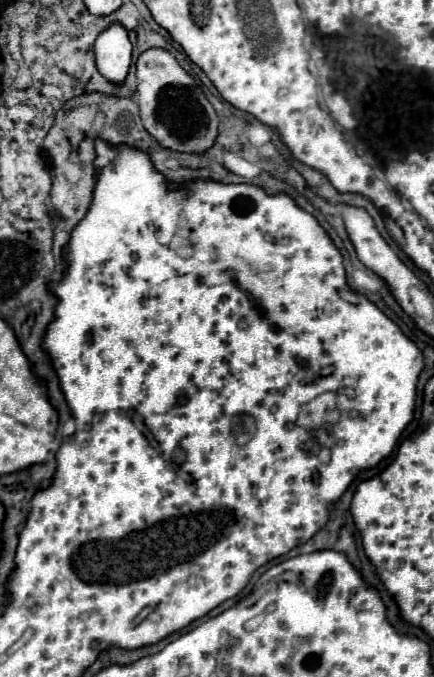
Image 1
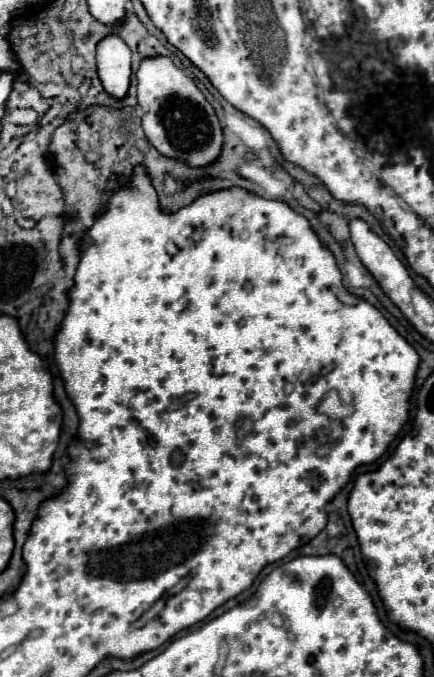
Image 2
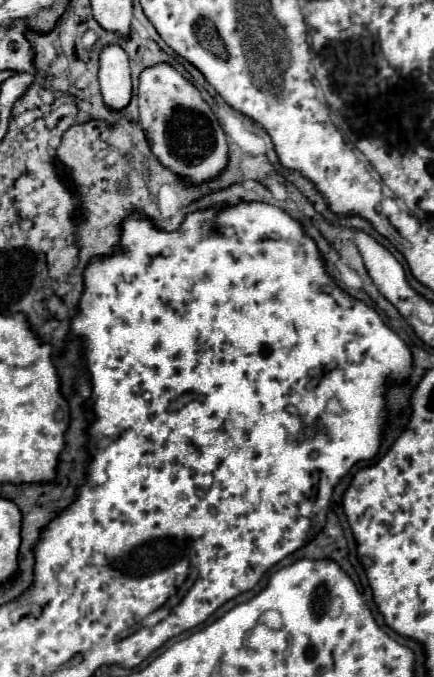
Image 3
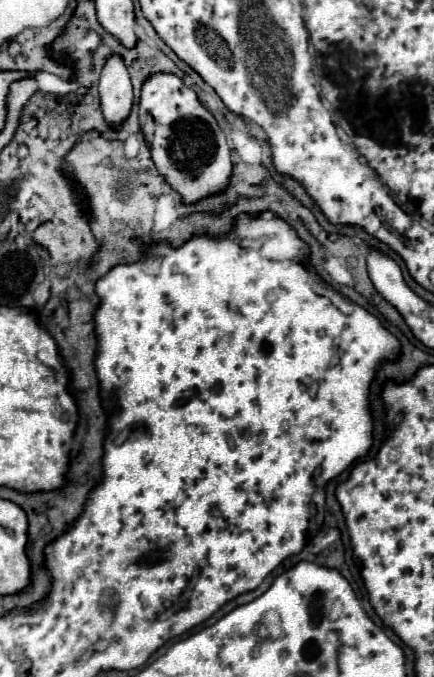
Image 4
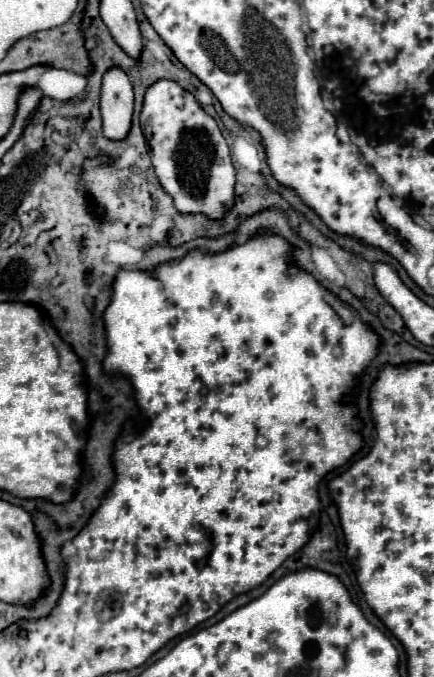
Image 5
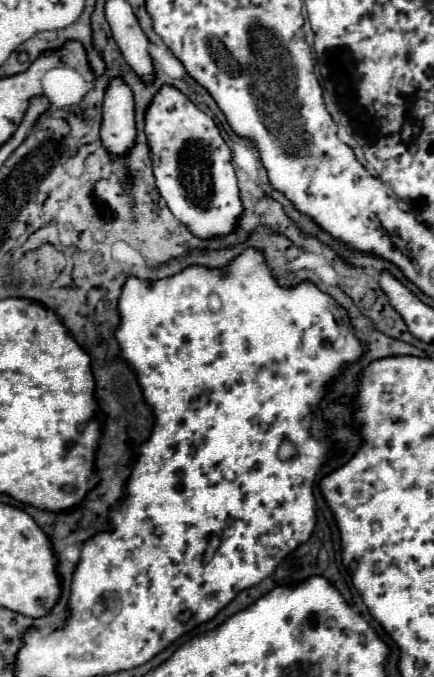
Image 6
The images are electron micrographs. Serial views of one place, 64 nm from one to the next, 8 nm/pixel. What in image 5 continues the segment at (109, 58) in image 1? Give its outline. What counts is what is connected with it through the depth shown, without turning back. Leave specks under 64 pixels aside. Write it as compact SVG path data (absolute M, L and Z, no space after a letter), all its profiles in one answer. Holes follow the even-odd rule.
M118 66L106 70L100 92L100 112L104 122L104 136L112 140L126 138L132 122L134 92L126 72Z

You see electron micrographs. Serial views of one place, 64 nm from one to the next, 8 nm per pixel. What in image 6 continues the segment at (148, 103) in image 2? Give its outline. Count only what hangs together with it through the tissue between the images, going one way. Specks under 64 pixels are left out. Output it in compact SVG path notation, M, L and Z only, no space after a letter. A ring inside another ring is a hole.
M164 84L156 92L144 120L156 186L172 214L200 238L230 234L242 214L242 202L230 148L214 120L170 84Z

